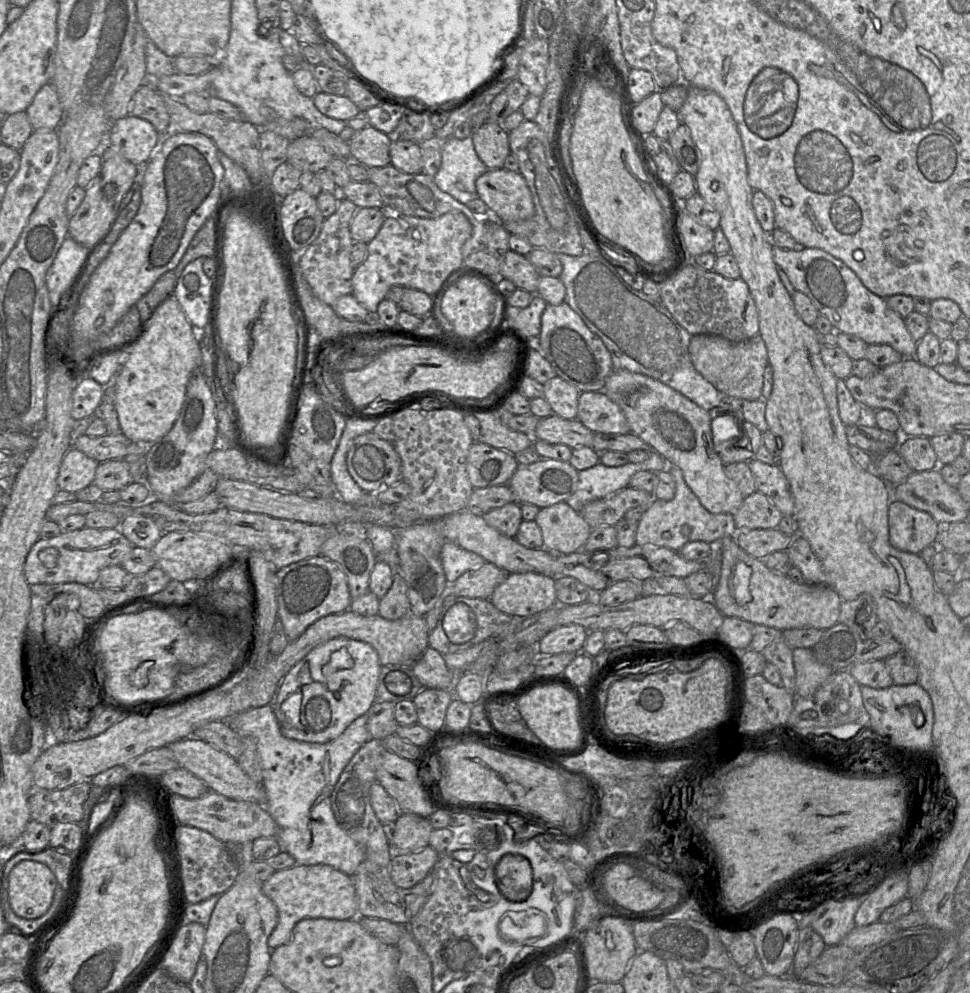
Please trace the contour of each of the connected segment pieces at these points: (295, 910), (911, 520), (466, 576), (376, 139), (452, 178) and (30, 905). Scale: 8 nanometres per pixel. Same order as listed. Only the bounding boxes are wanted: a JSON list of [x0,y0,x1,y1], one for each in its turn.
[[262,865,358,949],[888,498,942,554],[451,562,507,599],[349,126,393,167],[433,136,489,204],[8,861,56,918]]

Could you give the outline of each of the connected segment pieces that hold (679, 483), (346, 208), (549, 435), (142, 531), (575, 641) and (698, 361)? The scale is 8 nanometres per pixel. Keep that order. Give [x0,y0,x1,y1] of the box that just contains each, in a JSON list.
[[636,465,738,552],[298,197,358,305],[533,414,593,449],[119,515,163,549],[538,624,589,656],[689,334,768,401]]

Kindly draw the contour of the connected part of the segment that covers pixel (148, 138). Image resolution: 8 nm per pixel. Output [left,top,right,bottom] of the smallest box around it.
[108,114,160,166]

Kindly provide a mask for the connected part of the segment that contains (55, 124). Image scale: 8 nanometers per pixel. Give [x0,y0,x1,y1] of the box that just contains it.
[26,81,64,130]

